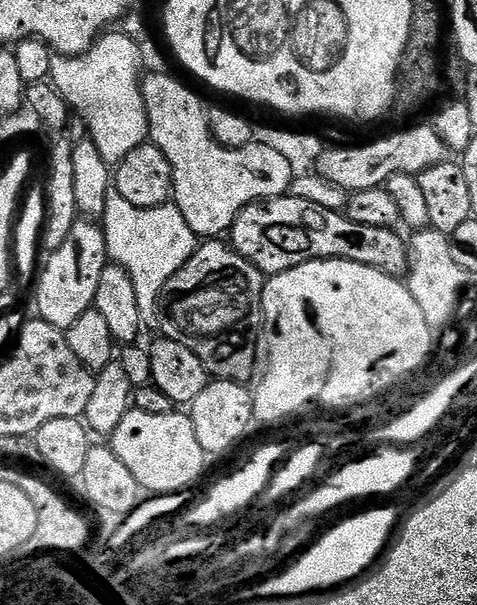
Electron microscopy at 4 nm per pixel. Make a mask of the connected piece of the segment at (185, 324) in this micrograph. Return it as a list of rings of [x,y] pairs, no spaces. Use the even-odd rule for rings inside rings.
[[[212,238],[207,242],[201,243],[197,247],[196,253],[186,262],[186,266],[182,266],[182,270],[178,270],[178,274],[174,274],[174,278],[170,278],[170,282],[166,282],[166,286],[160,295],[160,314],[158,317],[158,328],[161,328],[163,339],[173,340],[174,342],[182,342],[182,346],[186,346],[186,350],[194,350],[194,354],[198,354],[198,358],[208,368],[209,373],[213,377],[222,380],[238,380],[248,382],[257,375],[258,372],[258,333],[262,327],[262,305],[264,302],[264,285],[266,277],[264,273],[257,270],[250,261],[242,258],[233,249],[231,243],[221,242],[219,239]]]

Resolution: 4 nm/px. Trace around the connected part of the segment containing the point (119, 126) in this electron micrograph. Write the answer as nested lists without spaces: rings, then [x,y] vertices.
[[[122,30],[105,31],[81,56],[53,55],[50,83],[58,89],[69,109],[85,119],[89,137],[98,146],[98,152],[102,154],[102,158],[106,158],[109,166],[123,162],[130,150],[138,150],[138,146],[142,146],[149,139],[148,115],[140,93],[141,79],[140,51]]]

